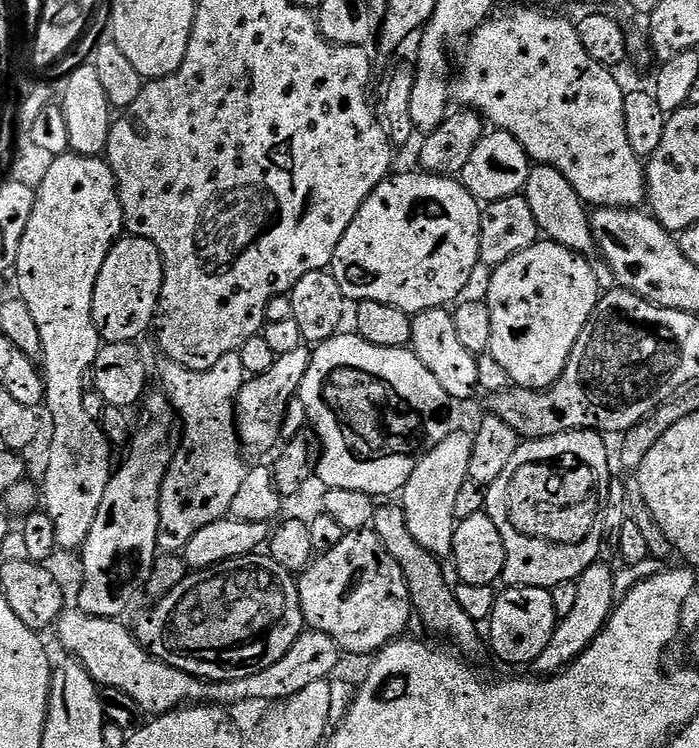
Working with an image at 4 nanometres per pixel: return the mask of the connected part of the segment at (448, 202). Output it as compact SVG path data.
M415 171L388 175L366 198L354 222L342 234L342 242L338 242L332 255L330 271L349 301L386 302L415 314L451 305L467 293L464 291L480 264L481 201L473 198L459 179Z

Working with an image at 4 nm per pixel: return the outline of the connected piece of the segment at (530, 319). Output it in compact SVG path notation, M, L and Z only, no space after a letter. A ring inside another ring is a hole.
M547 238L537 240L534 246L514 254L514 258L510 258L498 265L497 268L491 269L489 276L492 277L488 280L488 296L486 295L486 303L490 310L490 346L488 347L488 352L494 358L494 362L498 362L498 366L502 366L502 370L506 372L509 381L515 387L534 388L537 390L550 387L566 370L566 362L574 350L574 342L578 342L578 334L582 334L586 322L590 322L590 314L594 314L594 306L599 302L602 295L602 282L595 276L591 263L583 255L572 252L566 246L556 244Z

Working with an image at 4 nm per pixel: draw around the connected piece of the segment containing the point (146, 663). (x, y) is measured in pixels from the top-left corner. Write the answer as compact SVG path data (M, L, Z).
M68 606L65 607L60 619L56 621L54 632L60 635L61 646L72 655L69 657L75 658L92 675L92 679L96 681L100 688L113 688L114 690L122 690L124 694L130 694L132 698L137 700L138 706L142 706L144 713L151 714L153 717L165 716L167 712L191 705L193 702L212 701L220 706L233 706L232 704L240 704L243 700L279 702L298 694L298 690L310 686L310 682L328 680L333 675L331 672L339 666L340 656L342 657L340 644L334 638L330 638L330 634L322 634L322 630L317 628L308 628L296 639L294 646L290 646L290 650L286 650L286 654L282 658L278 658L278 662L274 662L274 666L266 666L266 670L258 670L258 674L246 678L218 680L208 683L199 676L186 674L182 670L178 670L153 656L136 639L135 631L131 627L127 628L126 625L120 623L124 622L111 616L88 616L80 607Z

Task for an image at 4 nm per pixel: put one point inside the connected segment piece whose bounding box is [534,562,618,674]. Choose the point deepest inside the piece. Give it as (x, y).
(575, 632)

